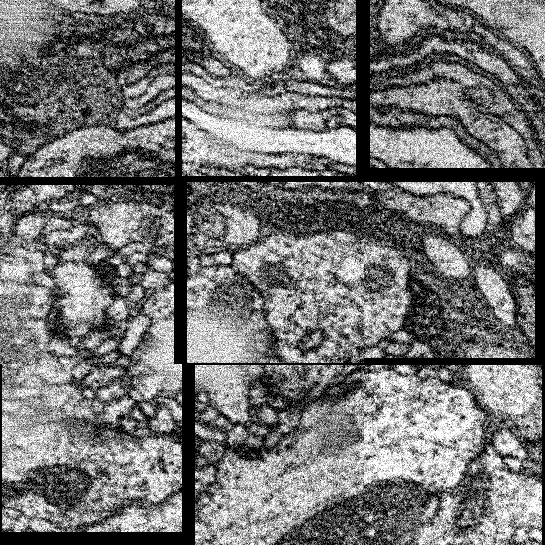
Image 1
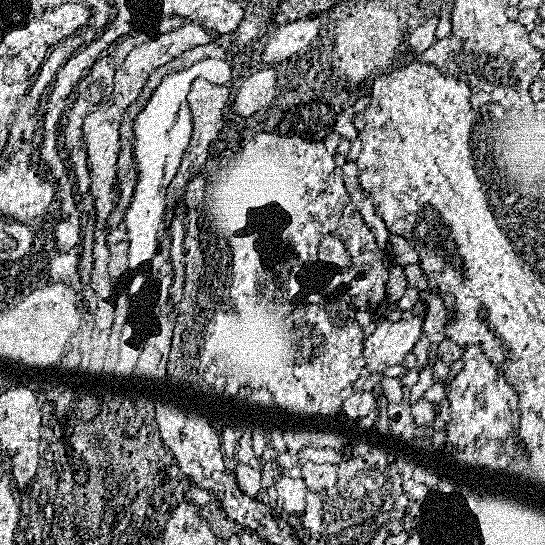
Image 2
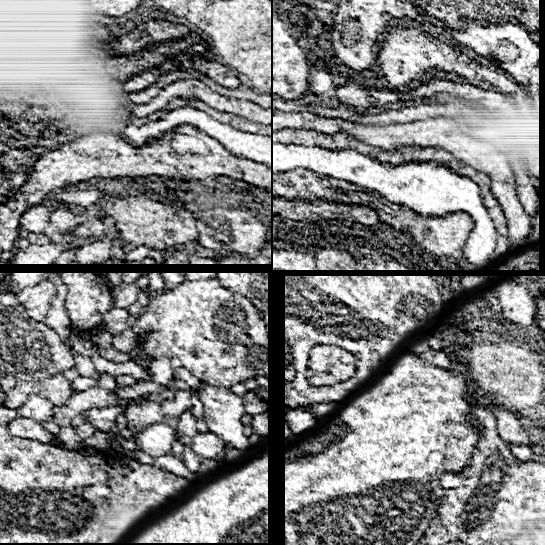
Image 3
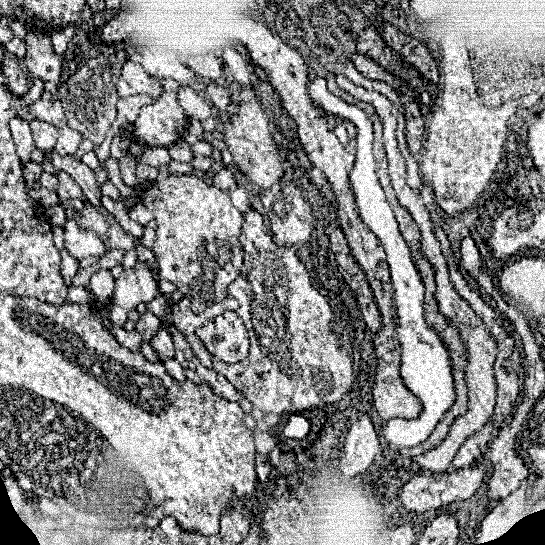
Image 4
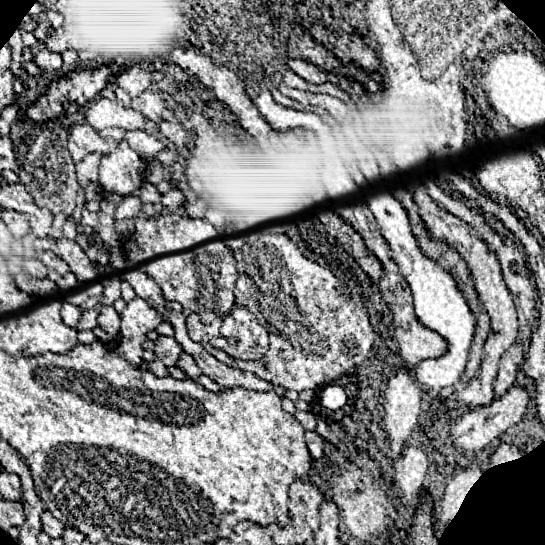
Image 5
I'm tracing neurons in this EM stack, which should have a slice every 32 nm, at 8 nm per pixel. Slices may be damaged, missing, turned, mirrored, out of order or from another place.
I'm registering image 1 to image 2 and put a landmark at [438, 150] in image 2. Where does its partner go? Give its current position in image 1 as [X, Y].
[394, 451]

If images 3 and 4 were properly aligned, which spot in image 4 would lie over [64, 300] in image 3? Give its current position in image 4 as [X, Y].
[149, 105]

